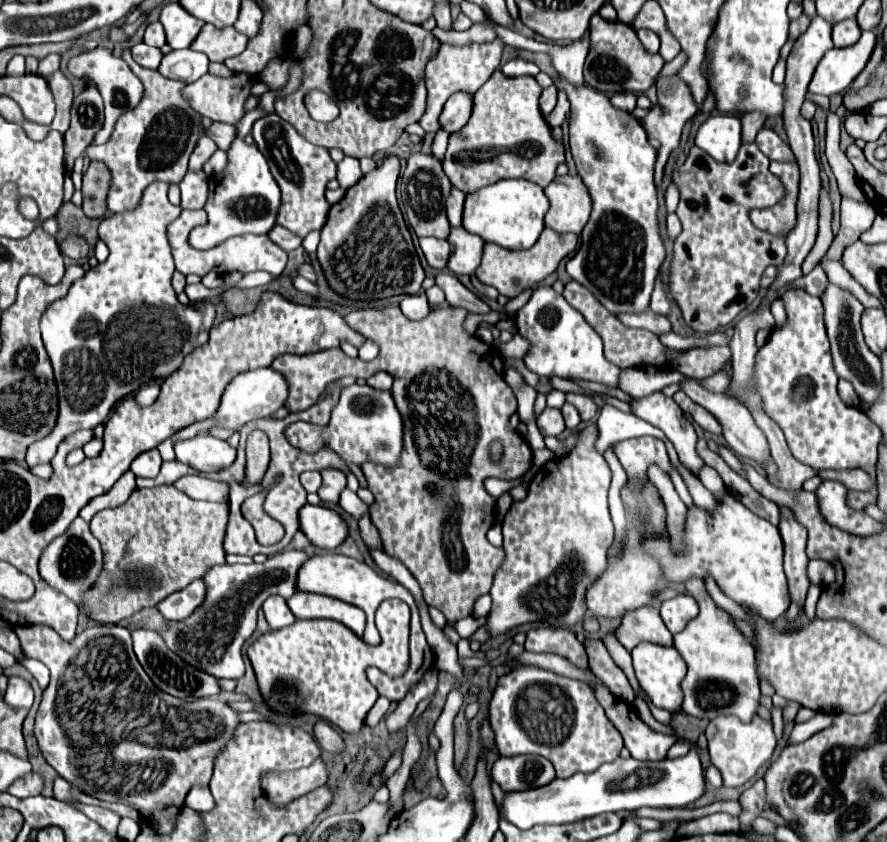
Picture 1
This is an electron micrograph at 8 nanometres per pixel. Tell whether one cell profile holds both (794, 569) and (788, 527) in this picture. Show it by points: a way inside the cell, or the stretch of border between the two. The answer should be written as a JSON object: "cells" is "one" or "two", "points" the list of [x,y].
{"cells":"one","points":[[796,567]]}

